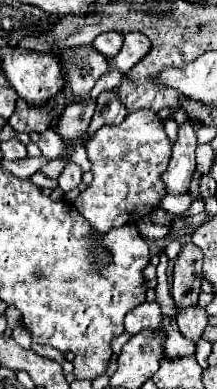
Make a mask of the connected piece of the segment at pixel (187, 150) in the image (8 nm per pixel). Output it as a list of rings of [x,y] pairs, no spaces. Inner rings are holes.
[[[191,121],[179,127],[179,139],[173,145],[173,155],[169,159],[169,167],[163,173],[163,183],[167,193],[185,195],[189,193],[189,183],[195,173],[195,149],[197,137],[191,129]]]

